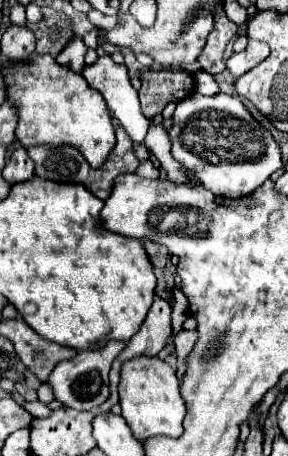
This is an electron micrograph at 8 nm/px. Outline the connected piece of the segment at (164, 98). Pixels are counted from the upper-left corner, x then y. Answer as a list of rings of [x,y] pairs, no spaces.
[[[156,67],[140,73],[142,87],[138,91],[144,117],[152,119],[162,113],[168,103],[178,103],[194,93],[194,75],[172,67]]]

